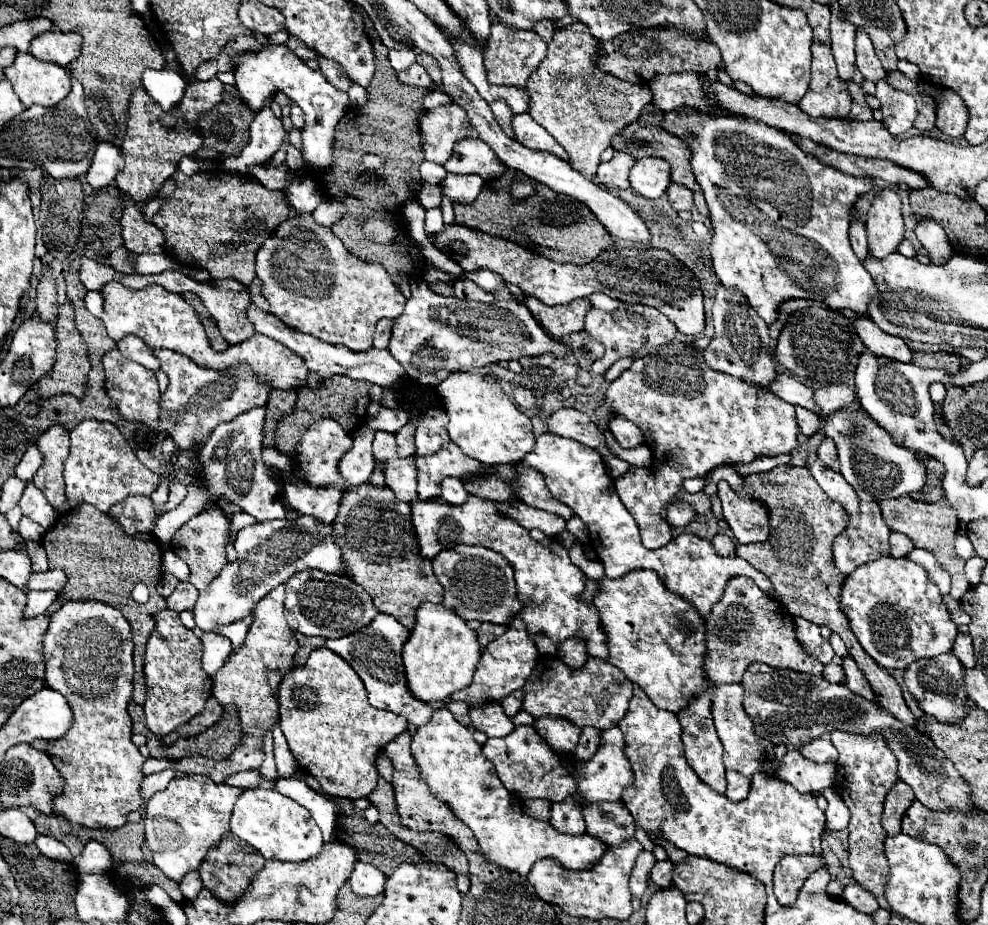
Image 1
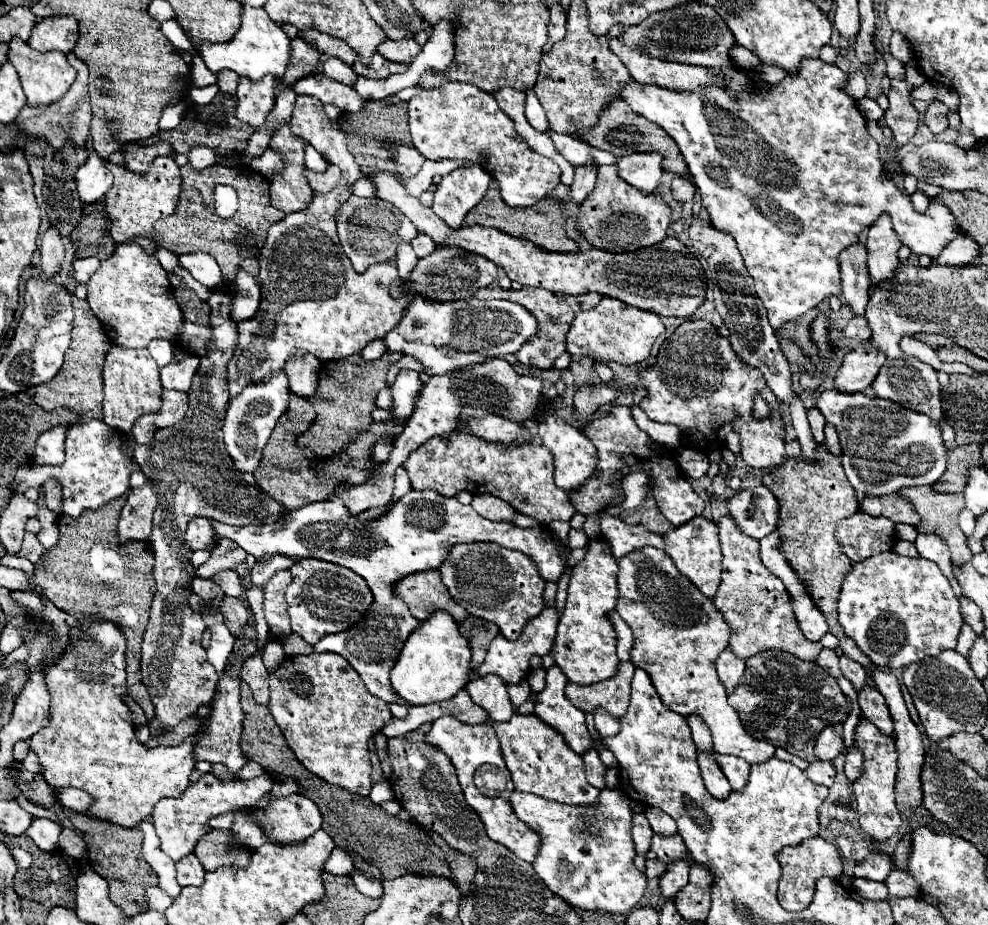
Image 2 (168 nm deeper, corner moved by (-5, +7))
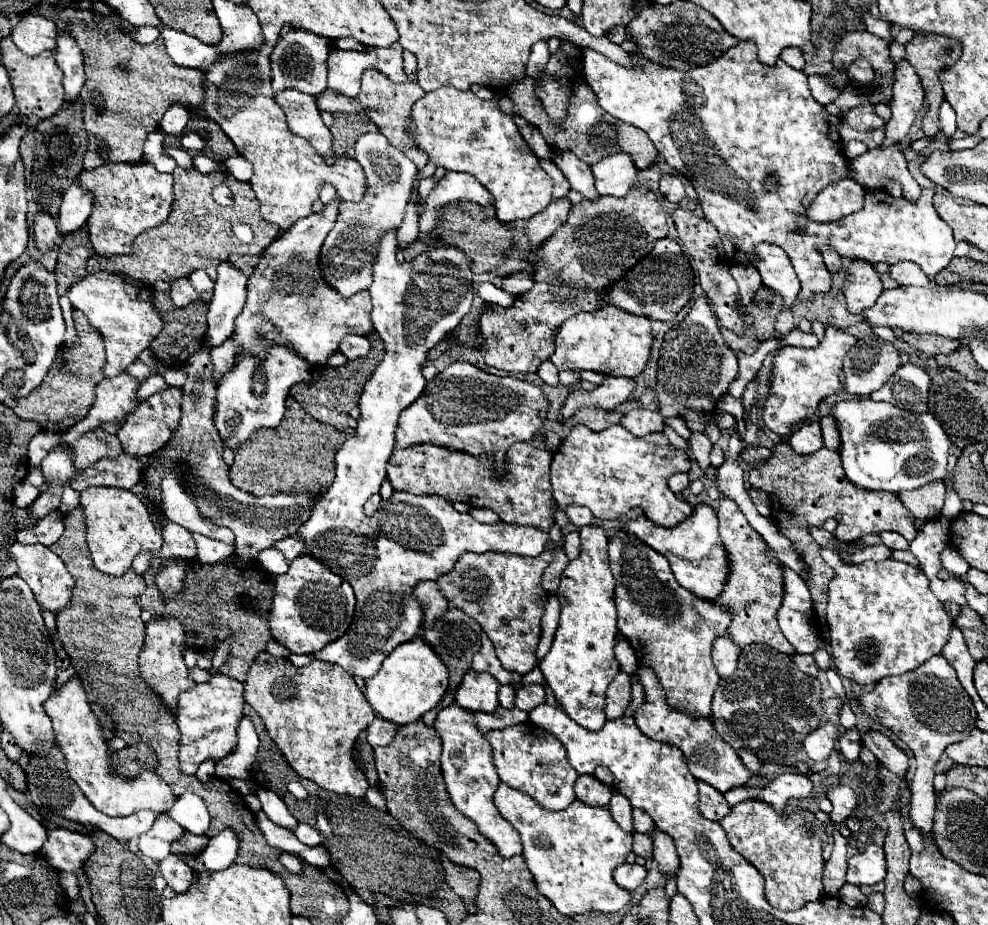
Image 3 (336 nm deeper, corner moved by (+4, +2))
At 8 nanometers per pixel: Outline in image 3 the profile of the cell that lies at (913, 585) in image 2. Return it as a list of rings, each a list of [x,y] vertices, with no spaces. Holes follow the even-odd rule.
[[[822,548],[822,558],[836,572],[828,590],[826,622],[830,628],[830,654],[840,676],[860,686],[876,684],[886,676],[910,672],[940,654],[948,642],[952,620],[932,594],[920,568],[892,558],[850,566],[826,548]]]

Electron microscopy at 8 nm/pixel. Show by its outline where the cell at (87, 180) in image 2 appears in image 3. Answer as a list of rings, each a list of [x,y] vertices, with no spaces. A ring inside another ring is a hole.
[[[72,184],[60,204],[60,212],[58,212],[58,230],[60,236],[78,232],[88,216],[90,216],[90,208],[92,208],[92,196],[82,190],[78,184]]]

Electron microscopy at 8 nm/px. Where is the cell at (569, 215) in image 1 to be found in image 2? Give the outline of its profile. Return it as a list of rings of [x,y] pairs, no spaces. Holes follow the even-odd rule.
[[[493,179],[485,197],[479,201],[479,205],[475,205],[467,215],[465,215],[465,221],[463,221],[467,227],[471,225],[485,225],[485,227],[495,227],[499,231],[505,231],[509,235],[515,235],[515,237],[523,237],[523,239],[529,239],[531,243],[539,245],[541,249],[547,249],[547,251],[577,251],[579,245],[577,241],[573,241],[571,237],[567,237],[565,233],[565,223],[567,223],[567,215],[565,215],[565,201],[557,199],[557,197],[543,197],[543,201],[537,201],[535,205],[531,207],[509,207],[501,193],[499,193],[499,183]]]

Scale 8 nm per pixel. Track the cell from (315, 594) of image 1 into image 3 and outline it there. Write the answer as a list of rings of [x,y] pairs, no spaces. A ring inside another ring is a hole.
[[[302,554],[290,562],[288,572],[276,578],[268,618],[272,638],[286,646],[292,654],[314,654],[348,630],[354,616],[354,604],[354,590],[344,578],[330,572],[316,558]]]

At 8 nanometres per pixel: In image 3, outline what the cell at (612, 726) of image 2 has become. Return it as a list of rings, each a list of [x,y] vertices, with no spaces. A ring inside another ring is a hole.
[[[584,526],[580,528],[580,538],[582,552],[564,570],[556,592],[562,608],[560,626],[550,652],[538,666],[562,710],[586,730],[600,730],[606,722],[606,688],[620,672],[620,664],[614,658],[618,634],[614,576],[608,566],[608,538],[604,530],[600,526]]]

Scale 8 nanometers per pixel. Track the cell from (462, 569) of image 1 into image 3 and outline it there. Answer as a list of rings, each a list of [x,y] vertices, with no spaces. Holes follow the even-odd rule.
[[[554,523],[549,531],[550,546],[536,558],[498,552],[466,552],[460,556],[452,572],[438,578],[438,586],[448,604],[472,616],[492,640],[504,670],[518,672],[520,676],[528,674],[538,664],[536,646],[540,640],[544,606],[548,602],[548,592],[542,588],[542,572],[552,560],[554,548],[560,542],[560,534],[562,532],[558,524]]]

